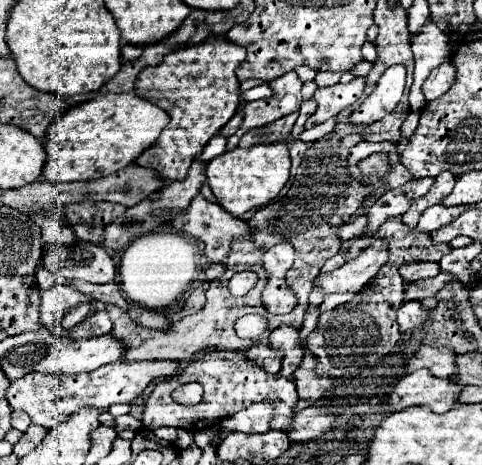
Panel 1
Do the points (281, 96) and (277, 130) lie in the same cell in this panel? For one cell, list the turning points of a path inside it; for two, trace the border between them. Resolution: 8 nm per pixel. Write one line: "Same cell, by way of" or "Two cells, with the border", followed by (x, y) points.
Two cells, with the border (250, 130), (262, 127), (262, 125), (267, 125), (272, 123), (272, 121), (277, 121), (286, 115), (290, 115), (290, 113), (299, 111)

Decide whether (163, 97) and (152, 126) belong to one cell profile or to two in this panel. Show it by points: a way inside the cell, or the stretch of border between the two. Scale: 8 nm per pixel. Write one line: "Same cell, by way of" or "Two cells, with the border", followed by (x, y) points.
Two cells, with the border (134, 90), (138, 97), (143, 97), (155, 103), (170, 115), (170, 124), (162, 131), (158, 142), (152, 145), (147, 152), (143, 152), (135, 162)

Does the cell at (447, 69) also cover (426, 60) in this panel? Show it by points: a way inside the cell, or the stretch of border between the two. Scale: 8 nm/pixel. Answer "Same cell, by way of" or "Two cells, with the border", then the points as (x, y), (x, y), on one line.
Two cells, with the border (427, 102), (422, 91), (424, 81), (432, 72), (432, 69), (451, 60)

